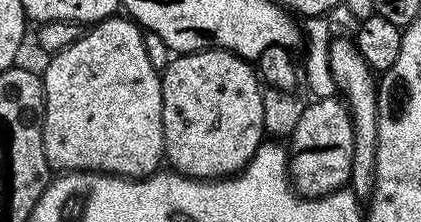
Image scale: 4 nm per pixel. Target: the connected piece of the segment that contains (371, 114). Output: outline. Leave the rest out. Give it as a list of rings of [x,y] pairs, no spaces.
[[[348,35],[333,38],[330,42],[329,56],[330,68],[337,92],[349,105],[349,113],[353,122],[355,134],[355,150],[351,162],[351,178],[349,179],[348,191],[355,193],[358,201],[369,202],[373,199],[375,190],[375,150],[379,146],[379,110],[377,109],[377,85],[378,77],[372,68],[367,66],[363,54],[357,49],[356,39]]]

